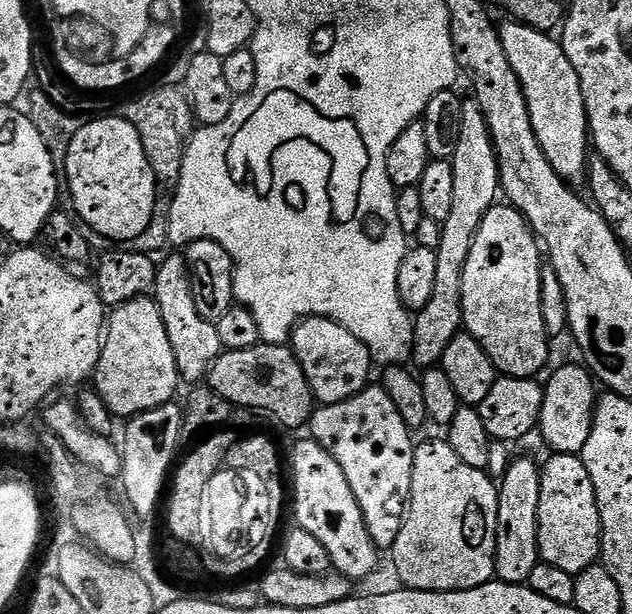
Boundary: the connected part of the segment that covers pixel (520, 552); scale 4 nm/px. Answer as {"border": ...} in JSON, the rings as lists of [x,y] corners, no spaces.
{"border":[[[514,459],[497,490],[495,576],[503,584],[525,584],[541,560],[539,550],[539,490],[541,468],[533,460]]]}

